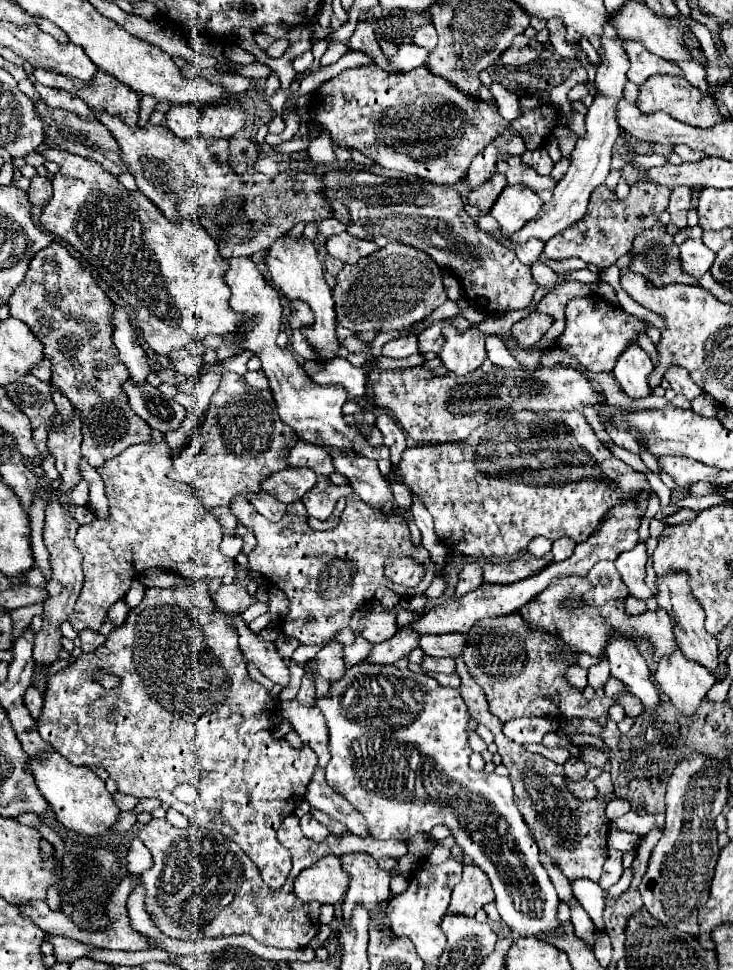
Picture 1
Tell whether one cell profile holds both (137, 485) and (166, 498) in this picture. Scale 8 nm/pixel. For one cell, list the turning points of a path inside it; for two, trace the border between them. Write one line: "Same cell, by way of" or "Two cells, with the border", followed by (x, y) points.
Same cell, by way of (156, 487)

